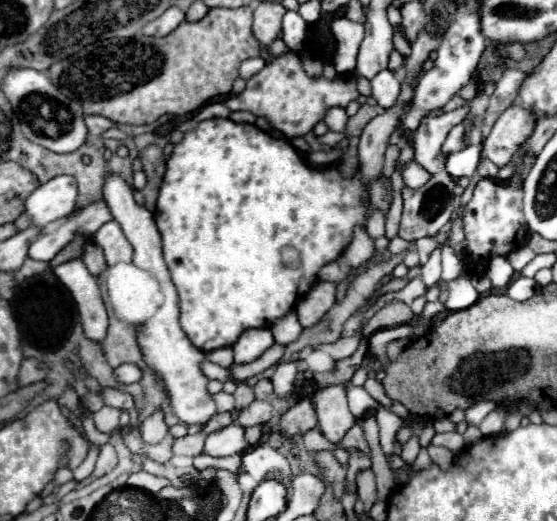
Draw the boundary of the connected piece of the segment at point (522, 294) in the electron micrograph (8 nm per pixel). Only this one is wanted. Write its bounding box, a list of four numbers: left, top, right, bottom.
[506,278,536,302]

